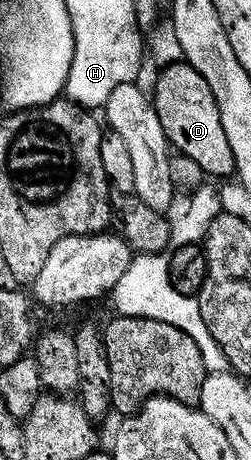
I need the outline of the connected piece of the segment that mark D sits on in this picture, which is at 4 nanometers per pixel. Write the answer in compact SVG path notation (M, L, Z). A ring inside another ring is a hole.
M186 62L168 64L158 71L153 103L157 118L161 118L161 130L165 130L168 145L178 155L193 158L193 162L197 162L197 166L201 166L208 177L230 177L235 170L233 146L229 146L229 138L225 138L221 114L217 110L217 98L213 98L209 82L205 82L205 78L201 78L201 74L197 74L197 70L193 70L193 66Z

